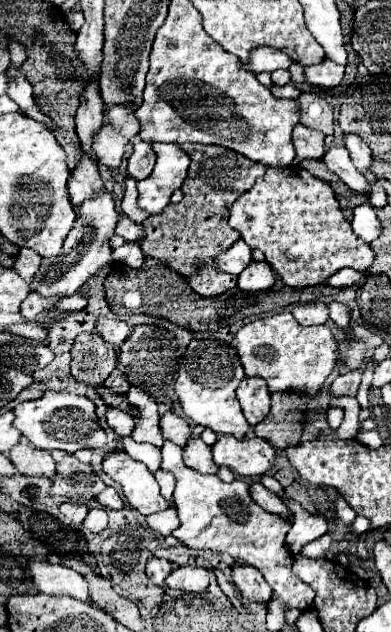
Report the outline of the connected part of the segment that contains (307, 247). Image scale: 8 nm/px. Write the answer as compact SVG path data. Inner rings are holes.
M303 167L267 169L267 173L233 203L229 225L241 233L251 249L265 253L271 269L279 273L289 287L323 285L343 267L363 273L375 257L371 245L353 233L331 185L313 177Z

